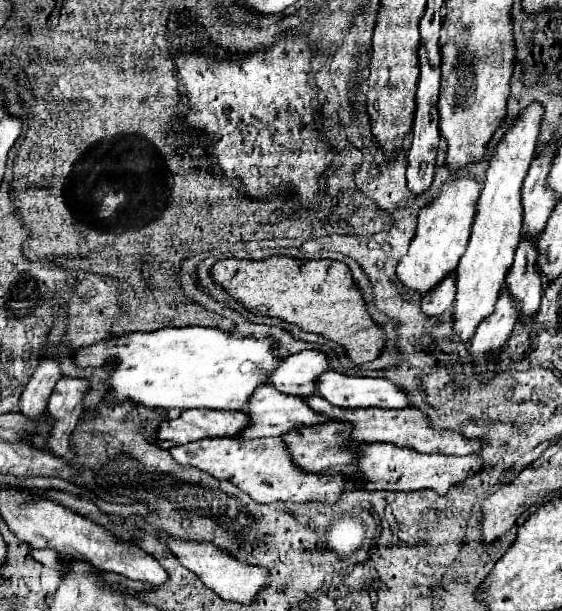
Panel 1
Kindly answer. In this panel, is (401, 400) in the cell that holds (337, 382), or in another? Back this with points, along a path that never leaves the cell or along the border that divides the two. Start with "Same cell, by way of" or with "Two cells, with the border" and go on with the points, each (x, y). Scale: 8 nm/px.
Same cell, by way of (382, 390)

